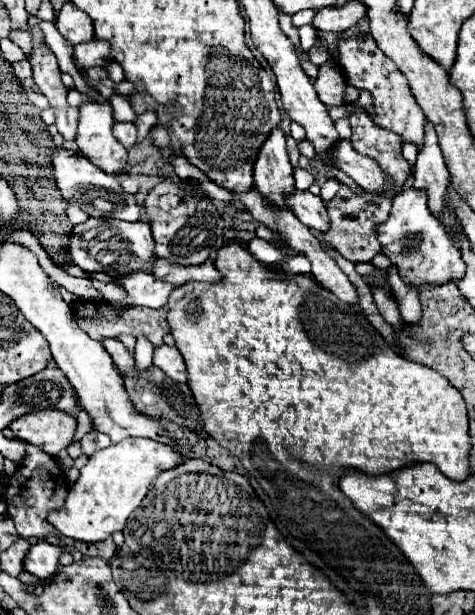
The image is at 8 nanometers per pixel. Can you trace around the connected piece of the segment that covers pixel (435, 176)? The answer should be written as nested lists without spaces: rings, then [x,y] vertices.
[[[426,120],[424,144],[422,144],[416,164],[414,164],[414,188],[426,190],[430,210],[446,224],[446,228],[454,228],[456,226],[454,216],[450,216],[448,208],[444,206],[448,180],[450,180],[450,172],[446,168],[442,150],[438,146],[434,126],[430,124],[430,120]]]

